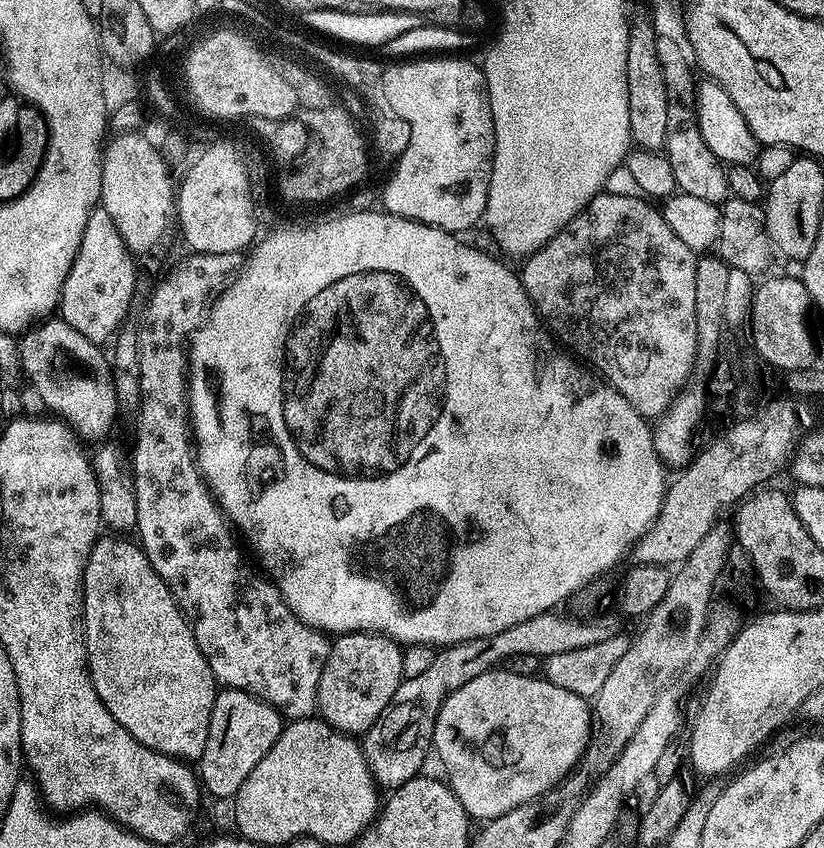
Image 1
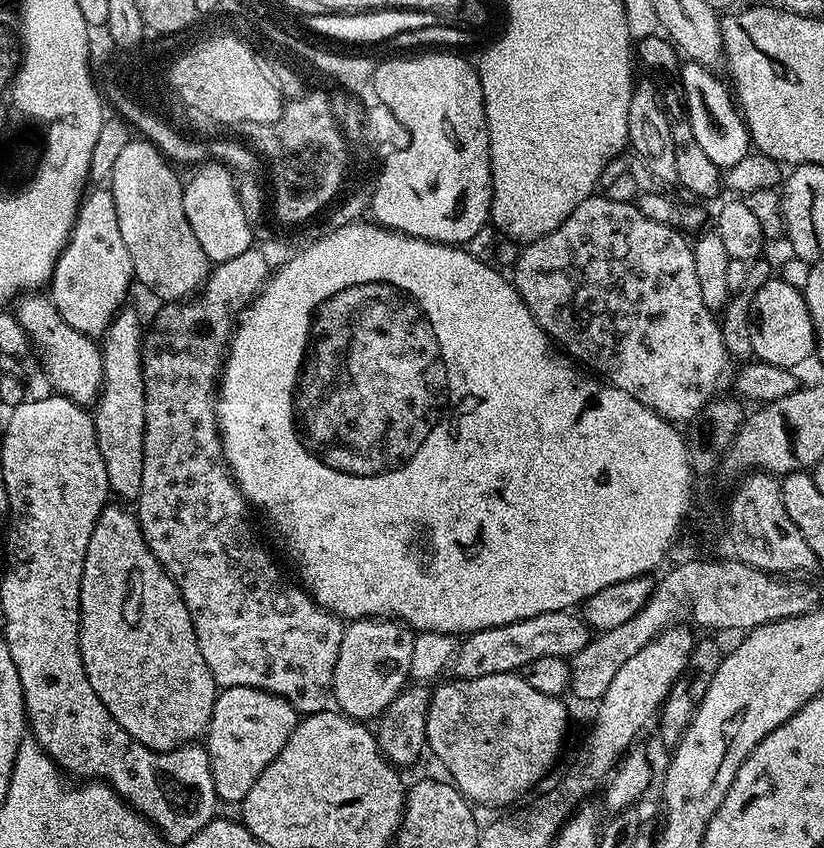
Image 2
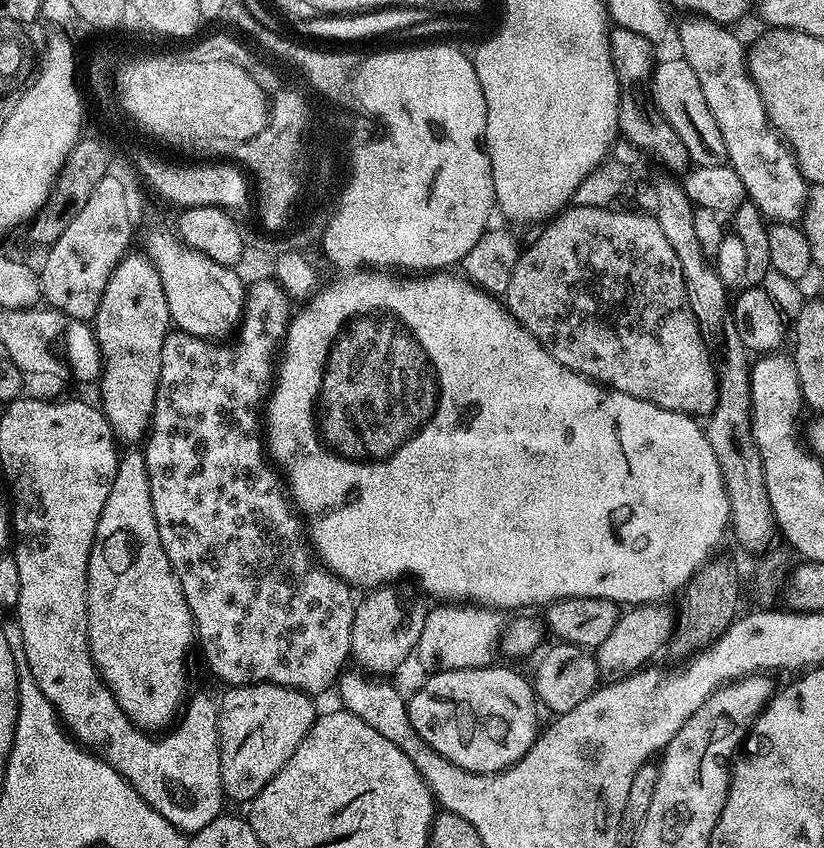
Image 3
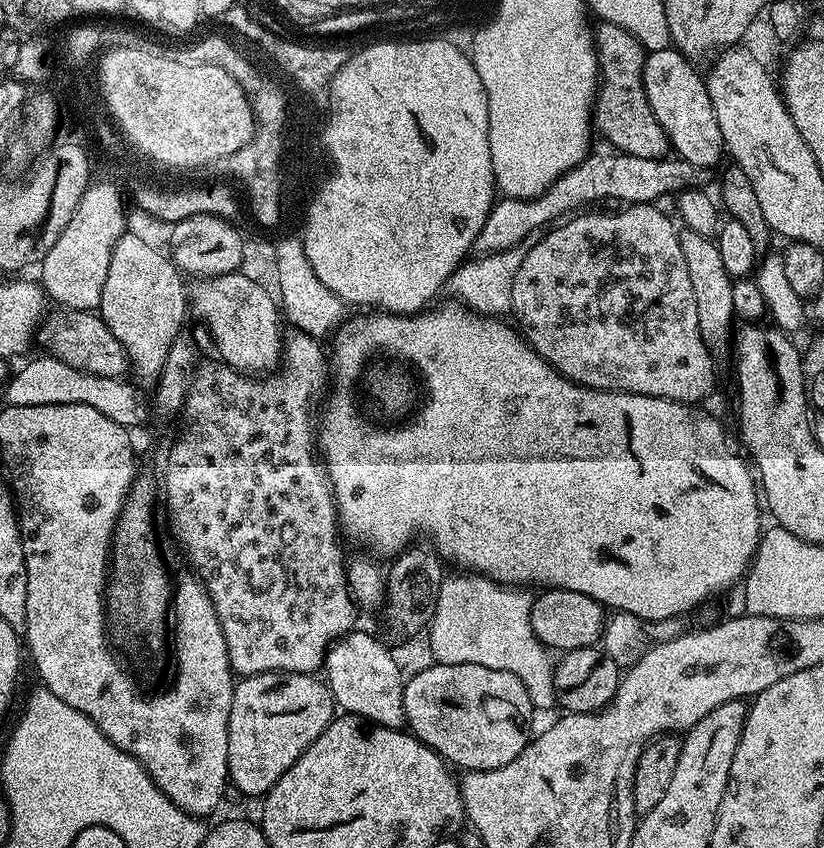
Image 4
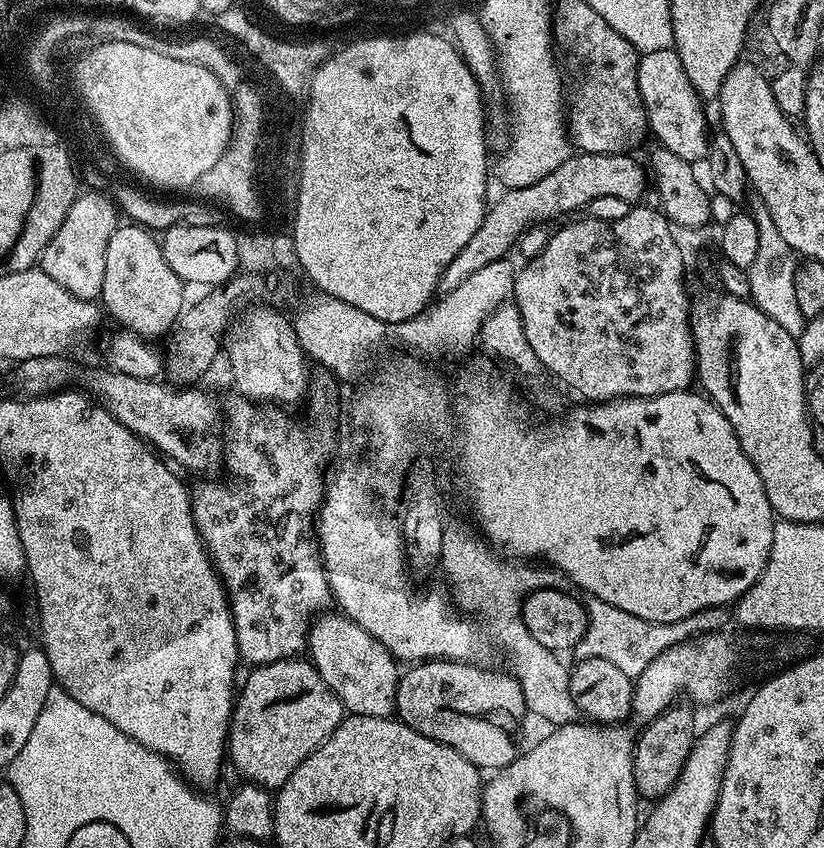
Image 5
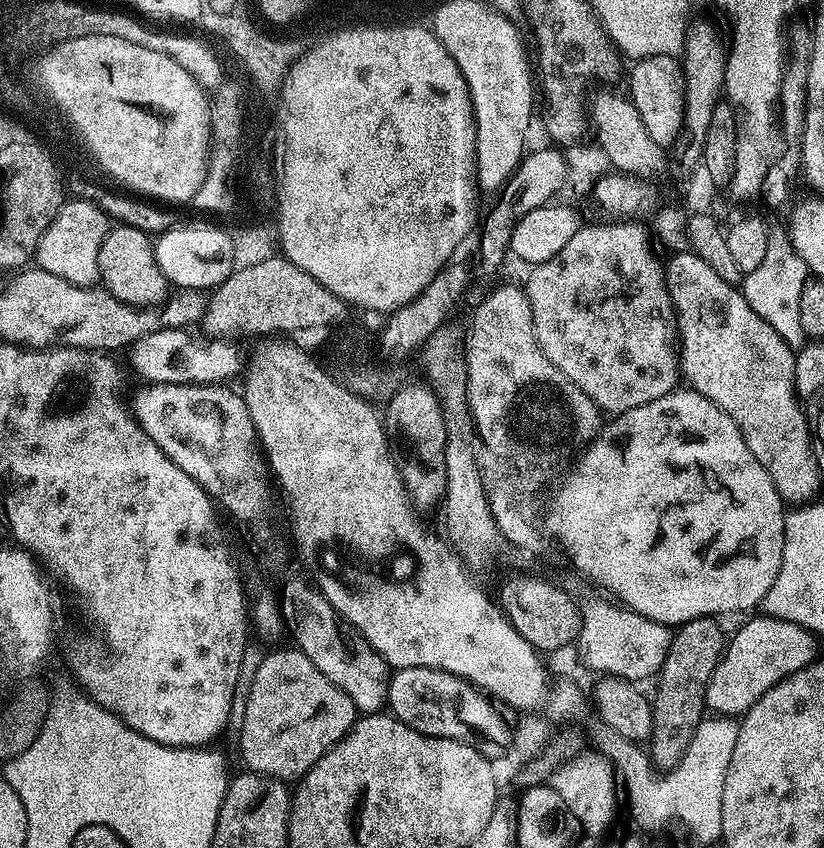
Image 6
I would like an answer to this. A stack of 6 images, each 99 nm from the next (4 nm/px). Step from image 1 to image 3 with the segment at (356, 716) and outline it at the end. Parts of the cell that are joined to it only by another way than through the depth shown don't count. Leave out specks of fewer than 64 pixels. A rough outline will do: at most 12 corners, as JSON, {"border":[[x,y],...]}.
{"border":[[371,589],[352,627],[355,667],[376,678],[416,651],[419,595]]}

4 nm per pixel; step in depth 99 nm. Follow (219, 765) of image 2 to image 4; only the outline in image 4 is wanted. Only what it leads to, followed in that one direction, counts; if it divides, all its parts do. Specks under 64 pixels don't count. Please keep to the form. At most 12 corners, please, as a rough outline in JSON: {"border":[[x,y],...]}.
{"border":[[323,679],[235,681],[228,778],[263,797],[334,719]]}

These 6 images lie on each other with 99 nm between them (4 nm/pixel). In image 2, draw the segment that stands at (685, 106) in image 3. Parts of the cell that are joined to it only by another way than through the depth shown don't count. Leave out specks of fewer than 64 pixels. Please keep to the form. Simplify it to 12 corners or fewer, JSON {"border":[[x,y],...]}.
{"border":[[679,69],[686,119],[710,162],[750,154],[748,125],[713,69]]}

